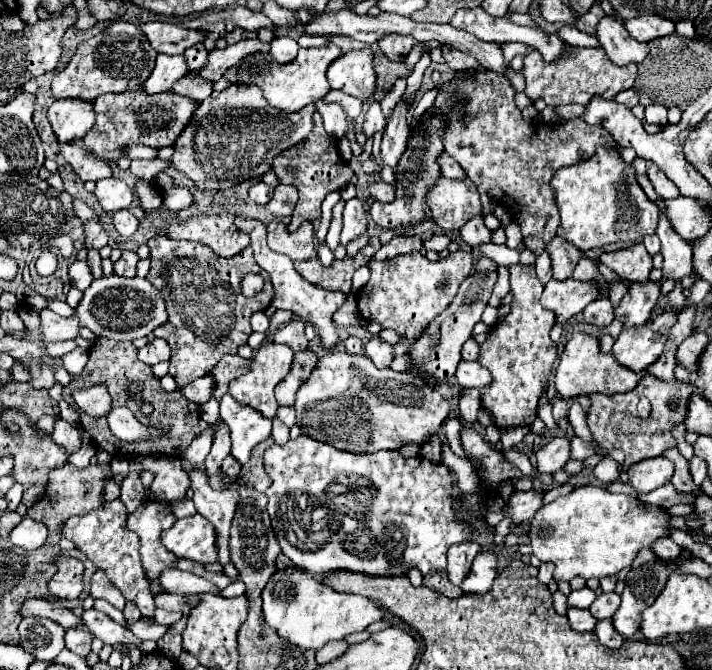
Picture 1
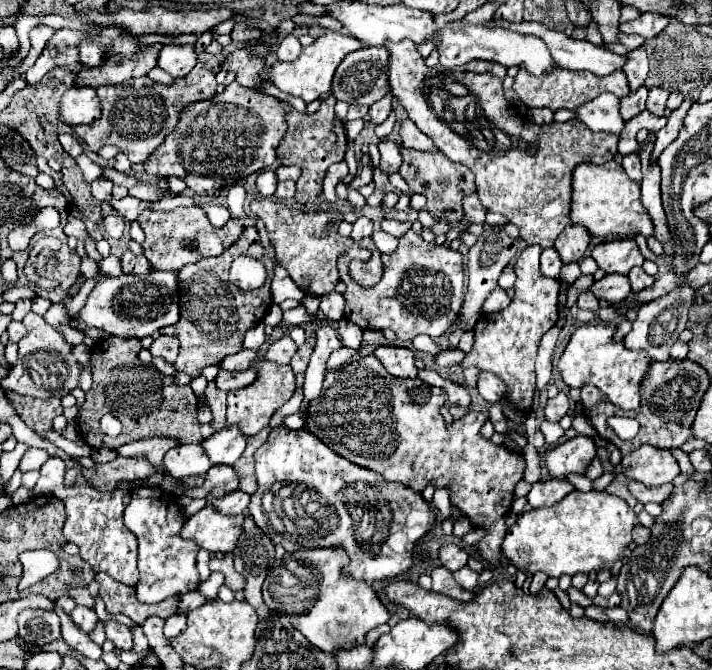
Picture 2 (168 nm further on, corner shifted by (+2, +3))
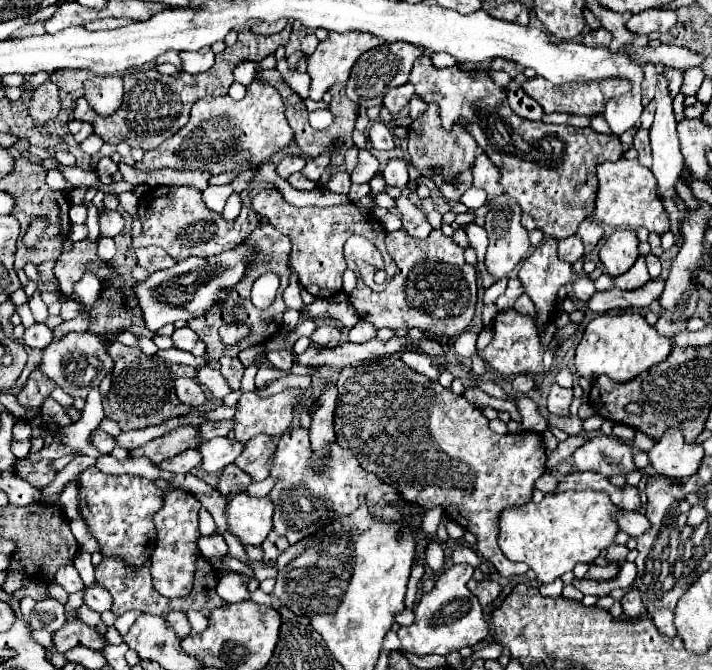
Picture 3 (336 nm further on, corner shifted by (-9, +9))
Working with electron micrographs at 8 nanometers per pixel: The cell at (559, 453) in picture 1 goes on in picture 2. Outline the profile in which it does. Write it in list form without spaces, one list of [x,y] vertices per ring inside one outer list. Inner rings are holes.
[[[576,436],[566,440],[564,444],[548,450],[544,454],[544,462],[548,466],[550,476],[566,478],[568,474],[586,474],[586,468],[596,458],[594,440],[588,436]]]

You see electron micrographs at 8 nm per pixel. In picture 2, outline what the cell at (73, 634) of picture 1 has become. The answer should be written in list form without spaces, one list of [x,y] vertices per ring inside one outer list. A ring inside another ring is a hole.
[[[76,606],[76,608],[70,612],[70,616],[72,616],[74,624],[80,626],[86,634],[90,634],[92,628],[96,626],[96,622],[98,622],[96,612],[94,612],[92,608],[86,608],[86,606]]]

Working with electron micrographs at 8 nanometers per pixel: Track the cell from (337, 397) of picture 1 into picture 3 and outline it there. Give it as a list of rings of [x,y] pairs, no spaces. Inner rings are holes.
[[[385,356],[385,358],[371,360],[371,362],[363,362],[361,366],[347,366],[347,368],[343,368],[339,378],[337,378],[337,390],[339,390],[339,396],[337,396],[337,406],[335,406],[335,440],[337,440],[339,446],[343,446],[357,460],[361,460],[363,468],[367,468],[369,472],[375,472],[381,480],[385,480],[389,486],[393,486],[397,492],[401,492],[405,496],[405,500],[409,500],[413,504],[419,504],[419,506],[423,506],[427,510],[435,508],[435,506],[443,506],[451,520],[455,520],[465,530],[469,530],[469,532],[473,532],[477,536],[477,550],[479,550],[479,554],[485,560],[489,560],[497,568],[497,572],[501,576],[507,576],[507,578],[509,576],[521,576],[521,574],[525,574],[529,570],[527,564],[511,562],[501,552],[499,542],[497,542],[499,540],[499,516],[501,516],[501,512],[505,508],[509,508],[509,506],[523,506],[523,504],[527,504],[531,500],[533,484],[545,472],[545,444],[543,444],[543,436],[541,434],[537,434],[537,432],[519,432],[519,434],[503,434],[503,436],[495,434],[489,428],[489,420],[481,414],[479,408],[469,404],[463,396],[453,394],[451,388],[443,388],[439,382],[433,382],[427,376],[413,372],[407,364],[401,362],[399,356]]]

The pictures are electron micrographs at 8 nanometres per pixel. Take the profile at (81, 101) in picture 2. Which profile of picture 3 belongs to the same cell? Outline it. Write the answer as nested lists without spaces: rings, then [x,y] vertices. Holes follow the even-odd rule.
[[[93,76],[85,80],[85,100],[99,116],[111,116],[123,100],[121,76]]]

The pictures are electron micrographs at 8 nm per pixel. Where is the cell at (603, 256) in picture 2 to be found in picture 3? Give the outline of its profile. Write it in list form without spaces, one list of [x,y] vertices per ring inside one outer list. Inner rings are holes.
[[[615,230],[599,250],[599,258],[611,278],[627,272],[639,256],[639,240],[633,230]]]

